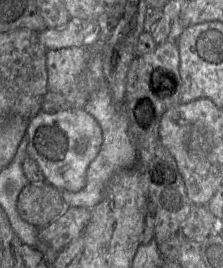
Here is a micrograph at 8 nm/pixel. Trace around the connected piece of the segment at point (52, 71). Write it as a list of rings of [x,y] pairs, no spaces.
[[[67,47],[47,50],[48,91],[66,94],[90,57],[88,47]]]

